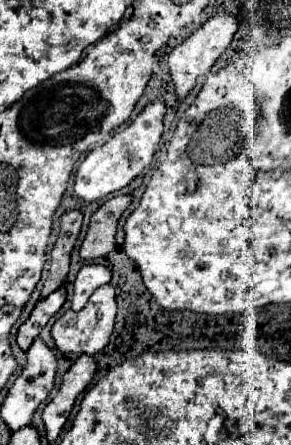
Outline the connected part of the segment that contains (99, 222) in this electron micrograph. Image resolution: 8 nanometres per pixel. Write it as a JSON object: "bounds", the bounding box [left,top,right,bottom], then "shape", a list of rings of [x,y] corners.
{"bounds":[81,195,131,261],"shape":[[[117,195],[109,201],[105,201],[99,211],[91,217],[89,231],[81,243],[81,257],[85,261],[93,261],[99,257],[109,255],[117,243],[115,243],[115,233],[117,233],[117,223],[121,213],[129,207],[131,195]]]}

